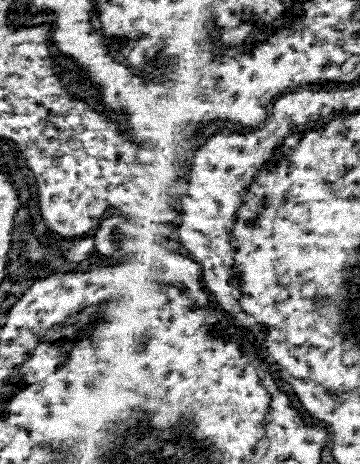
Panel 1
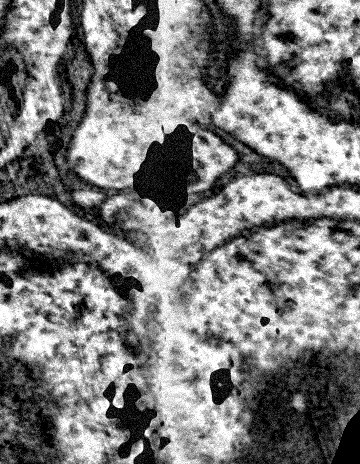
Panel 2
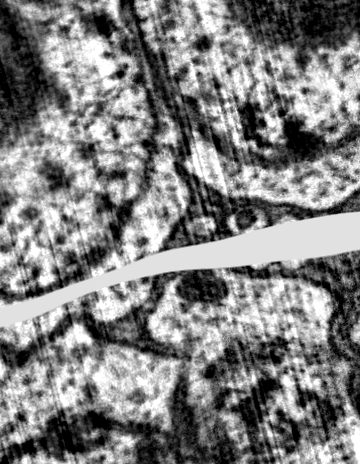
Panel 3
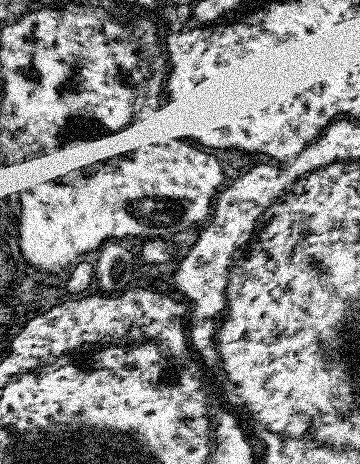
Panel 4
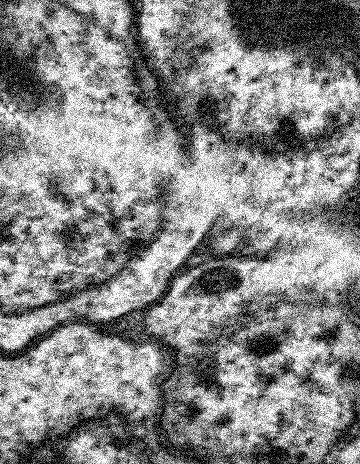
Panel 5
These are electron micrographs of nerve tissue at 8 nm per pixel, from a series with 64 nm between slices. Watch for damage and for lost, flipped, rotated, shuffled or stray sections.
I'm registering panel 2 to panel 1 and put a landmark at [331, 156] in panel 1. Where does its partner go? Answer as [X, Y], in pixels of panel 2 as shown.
[347, 264]

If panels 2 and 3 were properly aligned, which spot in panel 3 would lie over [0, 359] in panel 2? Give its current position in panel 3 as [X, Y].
[302, 38]

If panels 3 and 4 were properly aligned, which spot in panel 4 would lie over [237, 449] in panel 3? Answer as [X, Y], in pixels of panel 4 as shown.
[90, 17]

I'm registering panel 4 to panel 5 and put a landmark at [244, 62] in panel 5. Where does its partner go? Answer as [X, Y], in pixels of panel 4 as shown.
[136, 419]

